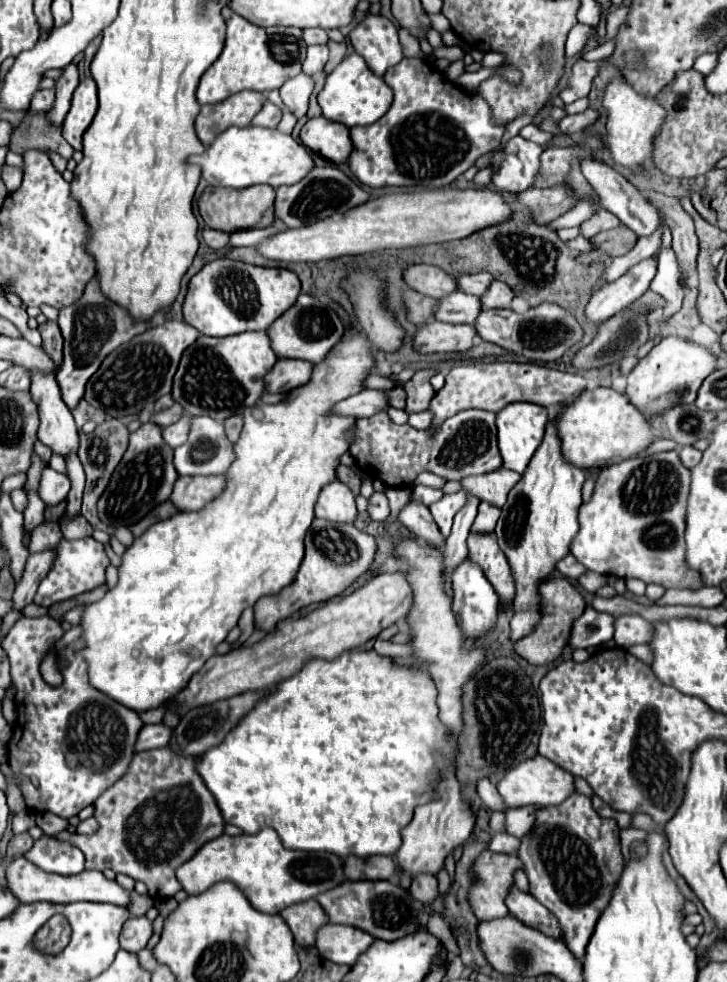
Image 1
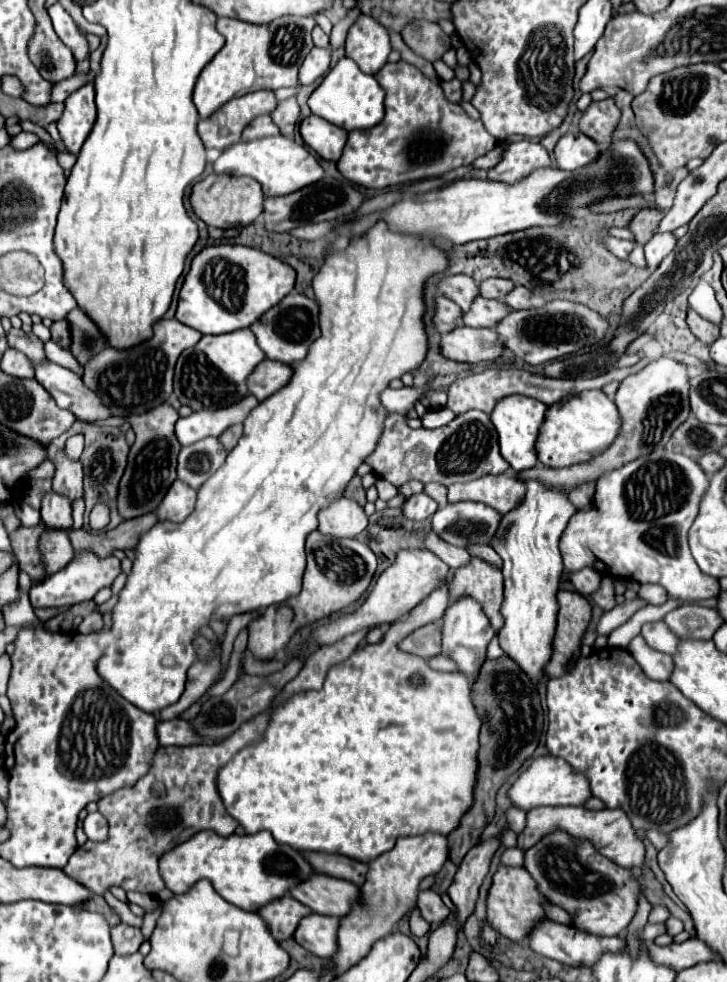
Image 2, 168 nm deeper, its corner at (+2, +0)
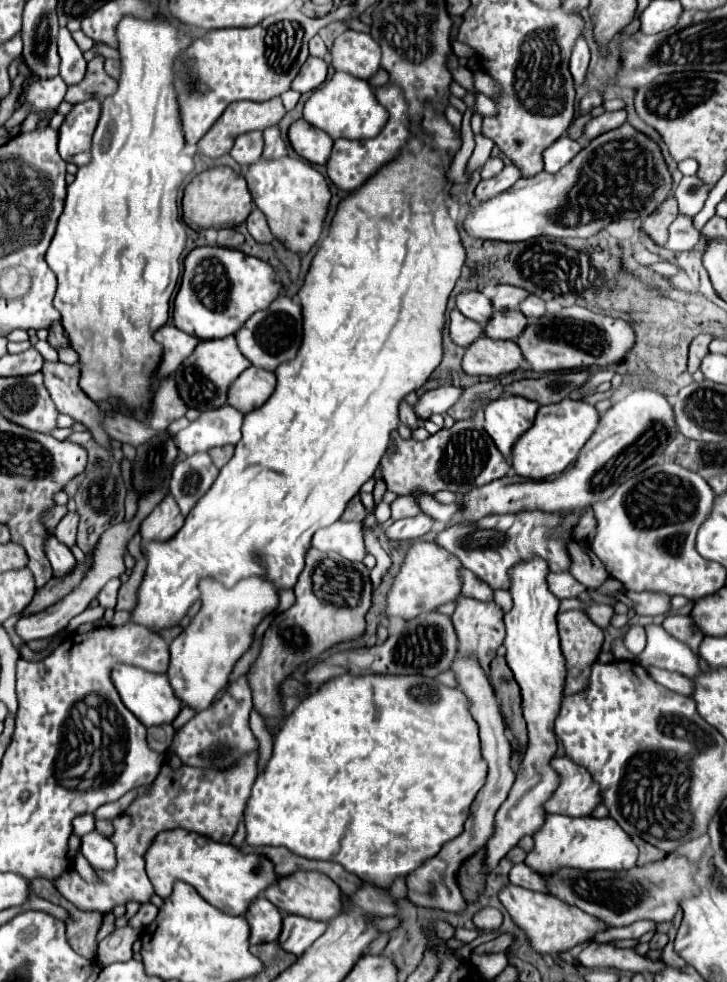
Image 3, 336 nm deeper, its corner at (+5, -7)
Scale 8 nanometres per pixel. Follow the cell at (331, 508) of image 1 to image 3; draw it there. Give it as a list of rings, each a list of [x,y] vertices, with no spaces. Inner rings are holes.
[[[334,522],[328,528],[322,528],[314,534],[312,546],[320,552],[336,552],[346,560],[362,562],[366,556],[362,524],[358,522]]]

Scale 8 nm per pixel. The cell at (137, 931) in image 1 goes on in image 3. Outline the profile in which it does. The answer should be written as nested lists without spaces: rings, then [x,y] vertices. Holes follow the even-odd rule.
[[[124,926],[108,934],[100,944],[98,944],[98,964],[108,966],[114,962],[128,962],[132,958],[132,944],[138,940],[140,932]]]

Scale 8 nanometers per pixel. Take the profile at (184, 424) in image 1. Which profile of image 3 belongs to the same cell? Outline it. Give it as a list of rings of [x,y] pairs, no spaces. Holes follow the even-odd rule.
[[[228,404],[210,412],[202,412],[188,428],[176,434],[176,446],[186,456],[194,452],[208,452],[214,446],[236,446],[240,440],[240,426],[244,414]]]

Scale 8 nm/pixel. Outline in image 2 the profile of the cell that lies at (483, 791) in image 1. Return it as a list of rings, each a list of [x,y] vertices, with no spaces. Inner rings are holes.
[[[509,807],[505,811],[505,817],[507,817],[507,823],[511,825],[511,829],[515,829],[515,833],[519,833],[521,827],[525,827],[525,811],[523,809]]]

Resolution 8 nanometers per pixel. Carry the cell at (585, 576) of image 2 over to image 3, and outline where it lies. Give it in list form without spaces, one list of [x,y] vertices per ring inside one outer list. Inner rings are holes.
[[[584,592],[584,594],[580,594],[578,598],[590,604],[590,608],[588,608],[588,616],[590,616],[590,620],[592,620],[596,626],[600,626],[600,628],[608,628],[608,626],[610,626],[610,620],[612,620],[612,616],[614,616],[612,606],[592,602],[592,600],[588,598],[588,594],[586,594],[586,592]]]

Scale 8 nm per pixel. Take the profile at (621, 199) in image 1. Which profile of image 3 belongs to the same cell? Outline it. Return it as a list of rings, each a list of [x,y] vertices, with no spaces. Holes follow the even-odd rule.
[[[568,136],[558,138],[550,148],[544,150],[544,170],[550,172],[550,174],[558,172],[558,170],[560,170],[564,164],[568,164],[580,150],[582,150],[582,146],[580,146],[576,140],[568,138]]]

